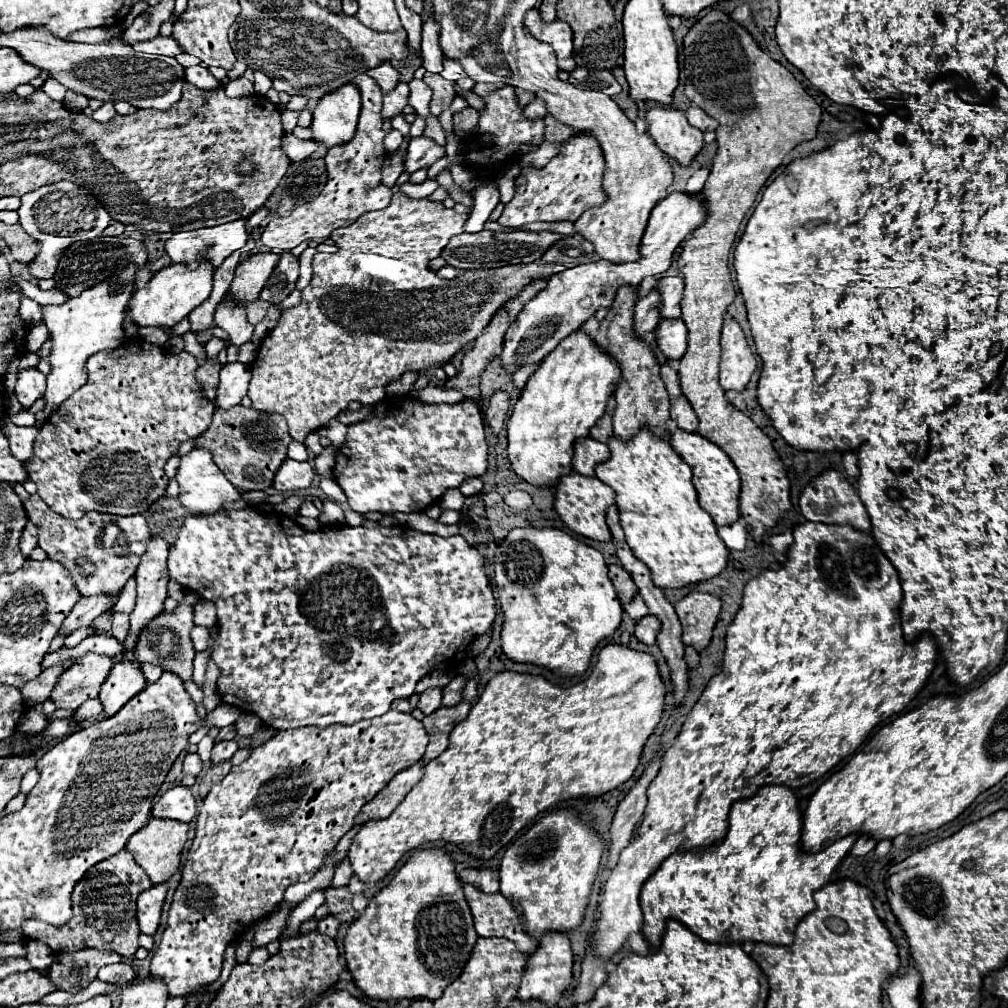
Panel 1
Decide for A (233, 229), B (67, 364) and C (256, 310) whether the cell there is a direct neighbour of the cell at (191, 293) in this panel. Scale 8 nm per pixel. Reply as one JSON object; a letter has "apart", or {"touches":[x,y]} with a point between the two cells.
{"A":{"touches":[197,266]},"B":{"touches":[128,301]},"C":"apart"}

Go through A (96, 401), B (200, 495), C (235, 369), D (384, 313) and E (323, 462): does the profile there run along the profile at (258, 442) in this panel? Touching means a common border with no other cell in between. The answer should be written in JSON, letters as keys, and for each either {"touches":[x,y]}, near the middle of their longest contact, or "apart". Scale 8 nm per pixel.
{"A":{"touches":[208,425]},"B":{"touches":[220,468]},"C":{"touches":[228,408]},"D":{"touches":[278,414]},"E":"apart"}

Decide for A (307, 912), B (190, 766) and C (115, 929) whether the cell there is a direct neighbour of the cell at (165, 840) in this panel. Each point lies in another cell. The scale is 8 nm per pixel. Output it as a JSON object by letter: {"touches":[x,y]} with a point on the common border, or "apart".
{"A":"apart","B":"apart","C":{"touches":[140,865]}}

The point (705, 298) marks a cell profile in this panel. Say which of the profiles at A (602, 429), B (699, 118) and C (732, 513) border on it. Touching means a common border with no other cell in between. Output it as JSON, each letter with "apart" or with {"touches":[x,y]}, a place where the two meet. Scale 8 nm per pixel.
{"A":"apart","B":{"touches":[708,114]},"C":{"touches":[730,460]}}

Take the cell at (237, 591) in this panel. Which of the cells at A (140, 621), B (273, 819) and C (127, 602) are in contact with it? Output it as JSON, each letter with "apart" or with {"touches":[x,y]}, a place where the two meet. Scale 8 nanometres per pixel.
{"A":{"touches":[167,563]},"B":{"touches":[334,724]},"C":"apart"}

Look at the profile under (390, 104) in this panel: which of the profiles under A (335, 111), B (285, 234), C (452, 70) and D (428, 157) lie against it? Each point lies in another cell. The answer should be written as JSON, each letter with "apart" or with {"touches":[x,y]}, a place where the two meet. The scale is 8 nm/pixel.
{"A":"apart","B":{"touches":[382,107]},"C":"apart","D":"apart"}

